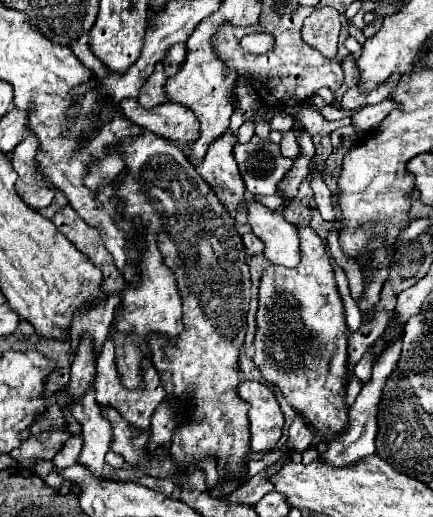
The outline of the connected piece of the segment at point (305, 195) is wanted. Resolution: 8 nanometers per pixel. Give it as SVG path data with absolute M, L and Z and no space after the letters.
M311 173L309 177L301 183L299 195L287 205L287 209L283 211L283 217L289 219L293 225L297 227L311 227L315 229L317 235L321 235L321 239L327 243L327 233L329 229L339 229L339 221L337 223L327 223L319 217L313 193L309 189L309 181L311 181Z

